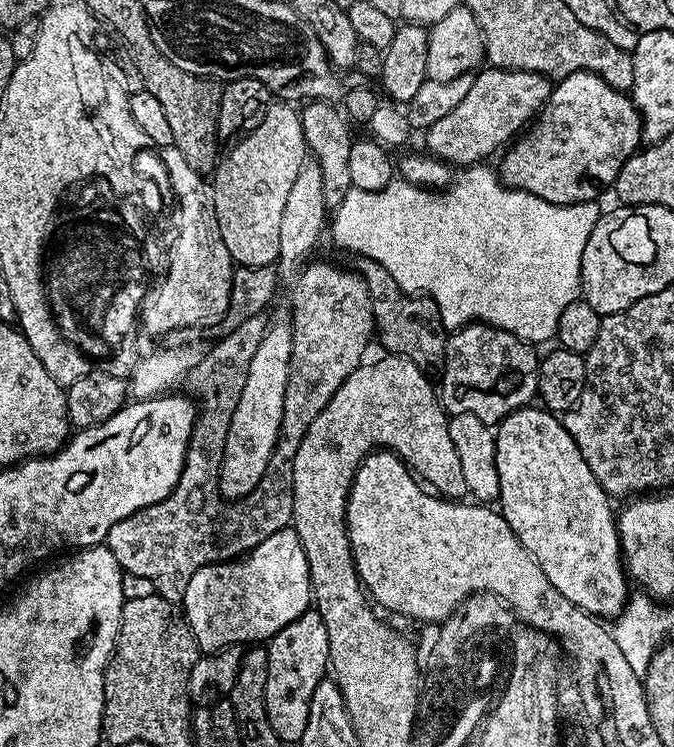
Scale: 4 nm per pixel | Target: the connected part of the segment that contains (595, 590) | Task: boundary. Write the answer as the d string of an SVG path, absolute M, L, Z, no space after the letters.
M540 406L519 408L495 425L500 487L498 508L510 530L514 530L522 546L536 559L538 566L544 571L546 578L552 580L554 590L558 590L562 598L570 598L574 606L597 618L615 618L623 612L630 599L630 580L622 559L621 534L614 508L612 512L613 501L598 478L590 474L590 466L586 466L586 458L582 458L574 438L566 434L540 436L540 432L559 433L561 428L561 421Z

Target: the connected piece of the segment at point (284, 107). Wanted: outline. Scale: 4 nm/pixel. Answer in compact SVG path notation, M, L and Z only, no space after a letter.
M288 102L272 103L260 125L229 148L232 149L228 157L226 152L210 180L222 242L226 242L226 250L230 250L237 265L275 265L280 254L278 238L282 231L282 210L290 195L290 186L294 186L294 178L298 178L306 163L299 111Z

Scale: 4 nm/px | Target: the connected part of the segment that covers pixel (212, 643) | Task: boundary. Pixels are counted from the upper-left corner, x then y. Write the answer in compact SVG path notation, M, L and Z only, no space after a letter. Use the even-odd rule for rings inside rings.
M289 526L270 534L266 542L251 552L219 564L207 564L190 578L182 601L182 611L201 653L216 653L229 645L256 642L268 620L264 608L304 610L313 603L306 550L295 528ZM247 640L252 640L248 641Z

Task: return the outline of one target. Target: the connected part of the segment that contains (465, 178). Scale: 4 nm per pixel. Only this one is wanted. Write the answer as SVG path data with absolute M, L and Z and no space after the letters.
M481 162L469 164L457 175L456 181L448 188L431 190L418 187L414 183L394 178L390 183L378 191L364 191L352 186L347 191L346 197L333 209L330 220L330 236L342 248L352 252L358 252L378 262L389 274L389 276L402 288L403 293L413 295L425 295L431 297L439 308L440 317L447 331L453 332L463 328L468 323L479 322L494 325L495 328L504 329L514 334L520 340L528 344L552 340L556 335L558 320L562 312L570 302L581 297L580 274L582 251L586 248L586 242L594 230L594 226L602 215L602 208L599 203L589 202L587 204L551 204L542 198L538 198L529 192L523 192L517 188L505 186L495 167L491 163Z

